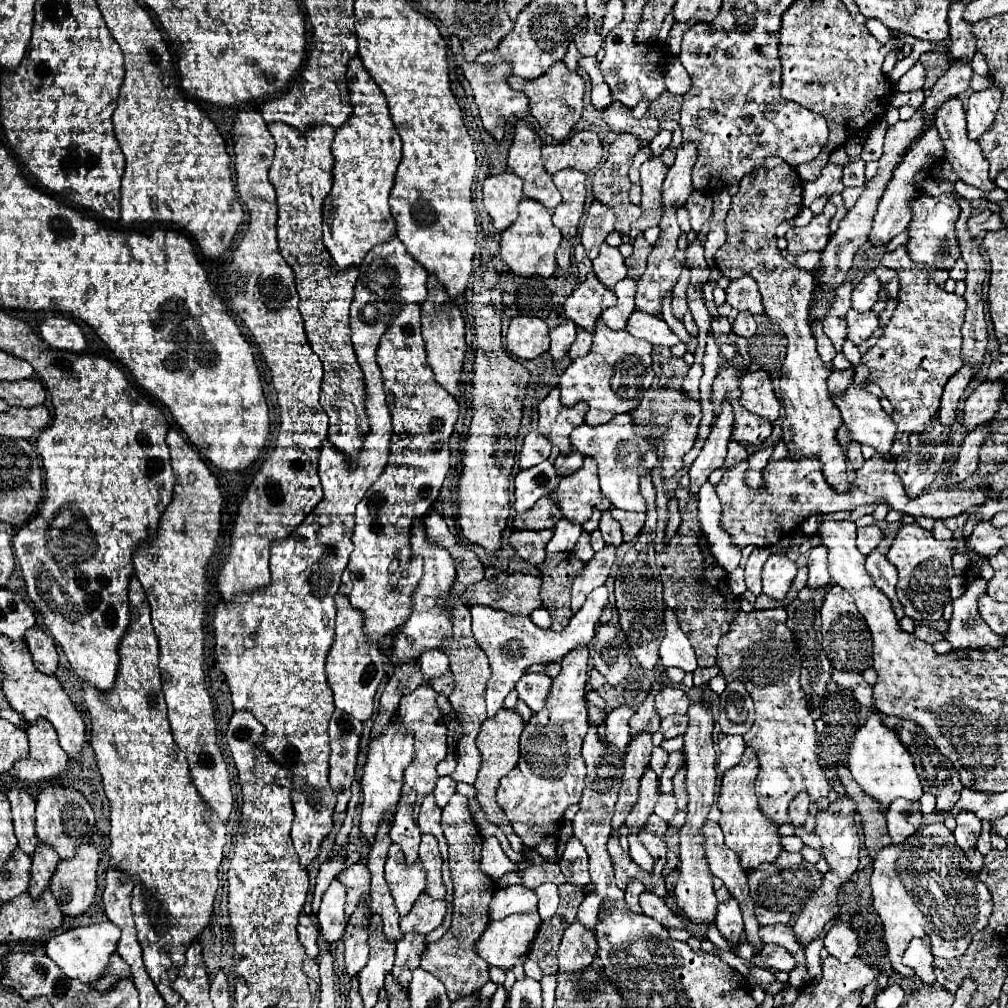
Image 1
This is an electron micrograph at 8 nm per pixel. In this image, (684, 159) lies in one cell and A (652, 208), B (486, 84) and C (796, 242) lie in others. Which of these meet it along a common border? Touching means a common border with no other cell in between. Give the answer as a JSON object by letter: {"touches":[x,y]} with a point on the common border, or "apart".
{"A":{"touches":[661,189]},"B":"apart","C":"apart"}

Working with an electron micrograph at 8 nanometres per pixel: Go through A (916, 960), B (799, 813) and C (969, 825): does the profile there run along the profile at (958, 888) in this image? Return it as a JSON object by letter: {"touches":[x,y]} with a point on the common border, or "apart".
{"A":{"touches":[907,947]},"B":"apart","C":{"touches":[957,843]}}

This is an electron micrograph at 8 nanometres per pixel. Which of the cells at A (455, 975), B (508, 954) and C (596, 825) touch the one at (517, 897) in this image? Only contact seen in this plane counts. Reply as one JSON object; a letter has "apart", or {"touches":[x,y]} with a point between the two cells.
{"A":{"touches":[489,905]},"B":{"touches":[514,914]},"C":"apart"}

